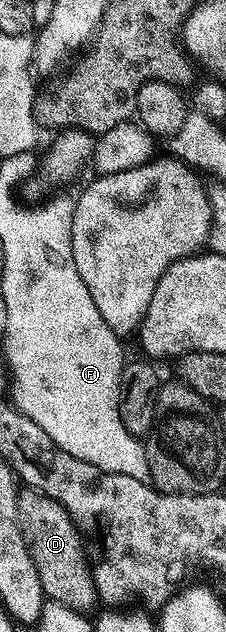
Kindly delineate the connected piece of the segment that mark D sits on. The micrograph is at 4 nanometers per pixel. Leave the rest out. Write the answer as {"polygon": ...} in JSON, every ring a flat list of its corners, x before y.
{"polygon":[[31,489,21,490,16,497,16,509,17,521,20,523,21,535,24,538,25,545,28,547,29,555,33,559,34,568,36,568,37,570,38,579,41,582,41,589,43,591,43,594,47,596,47,598,53,603,61,603,62,605,66,605,70,609,74,609,75,611,81,613,91,612,91,607,94,605,97,606,98,596,96,593,96,581,94,578,94,571,93,568,90,566,90,563,88,567,88,555,86,552,84,552,83,541,80,540,80,534,82,534,81,528,77,526,72,516,68,514,68,511,62,504,60,504,58,501,54,501,50,497,46,497,44,494,42,494,41,491,34,491]]}

